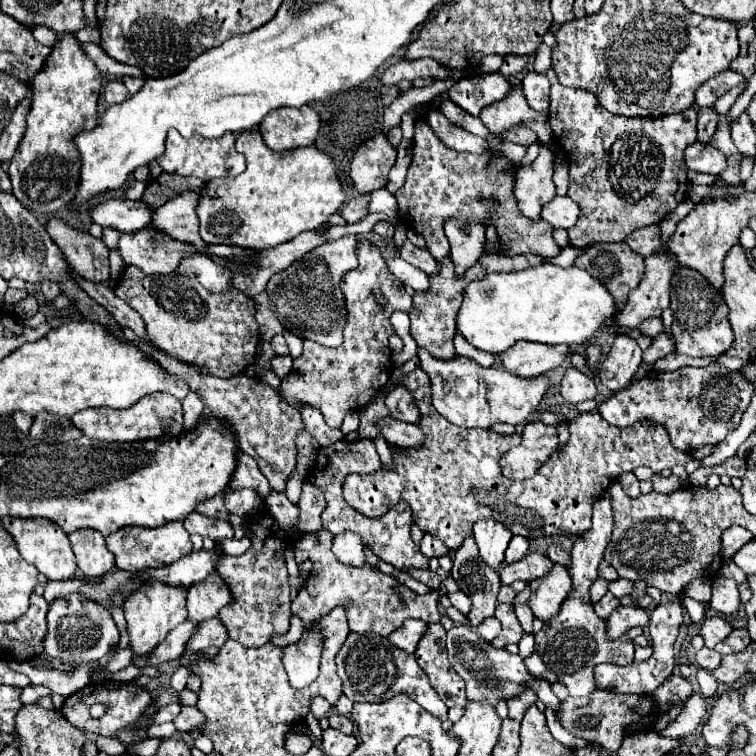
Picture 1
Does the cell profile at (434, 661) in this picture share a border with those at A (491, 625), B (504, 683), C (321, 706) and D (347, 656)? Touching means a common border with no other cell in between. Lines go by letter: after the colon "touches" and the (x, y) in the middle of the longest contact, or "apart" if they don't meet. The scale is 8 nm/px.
A: apart
B: touches (454, 669)
C: apart
D: touches (429, 681)

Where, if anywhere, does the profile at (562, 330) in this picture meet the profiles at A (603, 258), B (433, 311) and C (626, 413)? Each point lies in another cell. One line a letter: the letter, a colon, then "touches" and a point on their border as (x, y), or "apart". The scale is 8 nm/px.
A: touches (601, 282)
B: touches (461, 300)
C: apart

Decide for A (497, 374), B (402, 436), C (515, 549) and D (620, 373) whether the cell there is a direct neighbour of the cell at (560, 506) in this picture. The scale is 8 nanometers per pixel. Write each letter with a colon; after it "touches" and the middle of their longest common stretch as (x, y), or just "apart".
A: touches (440, 413)
B: touches (412, 446)
C: touches (523, 536)
D: apart

